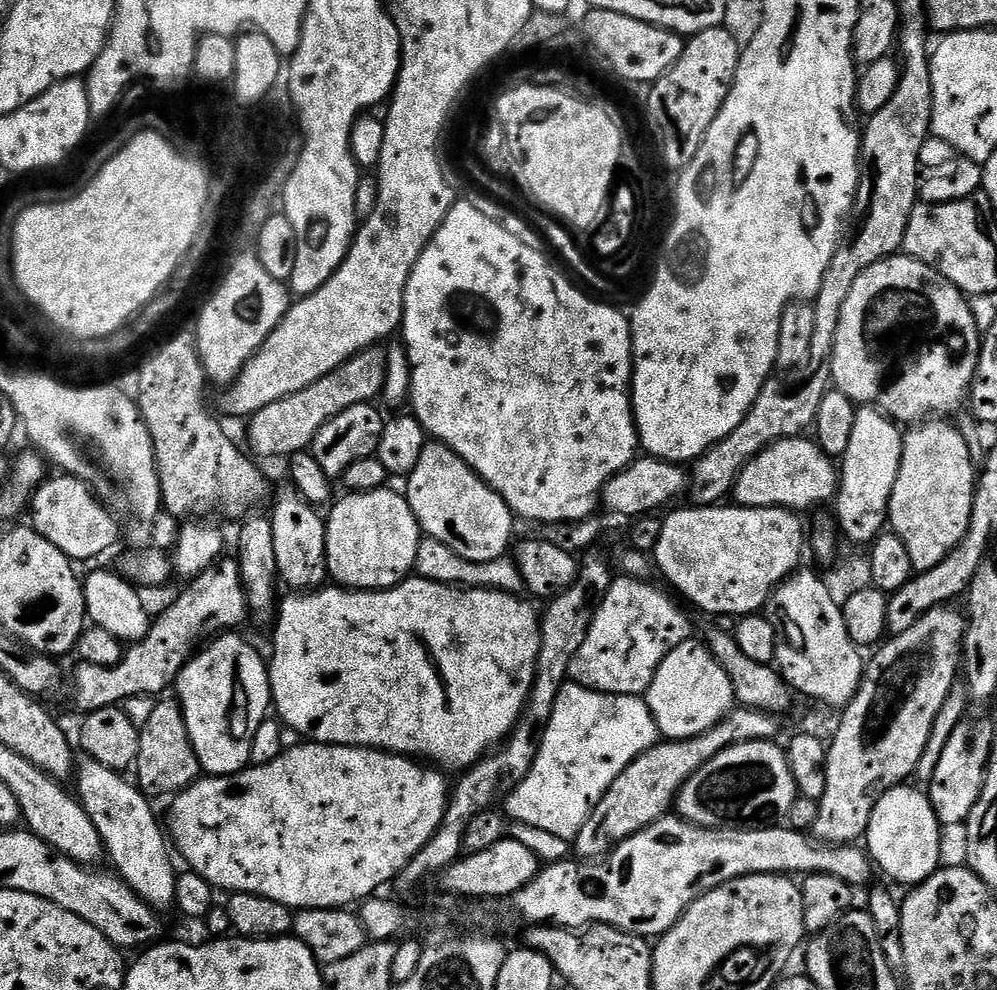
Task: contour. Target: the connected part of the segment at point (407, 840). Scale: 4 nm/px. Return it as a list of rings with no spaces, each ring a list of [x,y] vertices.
[[[301,742],[296,748],[285,750],[274,762],[249,766],[243,772],[236,772],[232,776],[209,776],[203,778],[176,793],[171,801],[172,809],[168,812],[166,832],[171,843],[180,851],[187,867],[206,878],[212,887],[221,893],[235,894],[245,892],[262,898],[270,898],[274,902],[282,902],[287,908],[303,910],[306,908],[342,908],[359,905],[369,899],[384,883],[395,881],[396,875],[403,870],[430,842],[430,838],[438,830],[444,815],[448,810],[450,799],[450,780],[443,771],[436,766],[424,769],[423,763],[415,759],[399,755],[395,752],[382,752],[375,748],[349,748],[347,744],[317,744],[315,742]]]

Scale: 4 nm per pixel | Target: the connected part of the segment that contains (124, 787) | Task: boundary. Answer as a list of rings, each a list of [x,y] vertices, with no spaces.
[[[84,758],[81,761],[74,776],[75,791],[102,838],[107,859],[112,859],[111,867],[149,906],[157,910],[171,909],[176,902],[178,872],[172,869],[172,860],[168,857],[170,844],[161,821],[160,824],[156,821],[153,801],[131,779],[128,781],[127,775],[102,766],[97,760]]]

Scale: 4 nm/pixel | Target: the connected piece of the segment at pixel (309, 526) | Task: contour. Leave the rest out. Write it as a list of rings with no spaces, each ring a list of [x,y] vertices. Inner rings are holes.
[[[287,486],[276,496],[276,509],[270,512],[274,536],[274,558],[276,559],[276,574],[281,581],[289,584],[289,589],[304,594],[309,590],[316,590],[329,579],[328,555],[326,554],[326,520],[323,515],[319,516],[317,509],[309,504],[294,486]]]

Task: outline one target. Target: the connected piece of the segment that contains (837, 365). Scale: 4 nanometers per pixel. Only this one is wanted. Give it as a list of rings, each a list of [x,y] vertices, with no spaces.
[[[910,255],[889,256],[886,260],[879,260],[878,263],[870,266],[860,275],[858,282],[854,282],[854,286],[850,290],[850,298],[846,298],[846,302],[842,306],[842,318],[838,322],[838,334],[832,351],[832,384],[835,391],[849,396],[853,404],[857,406],[875,406],[885,416],[895,420],[901,426],[916,426],[929,418],[944,418],[949,415],[947,412],[952,412],[951,414],[959,413],[963,409],[960,407],[963,404],[965,407],[966,401],[969,399],[972,379],[980,361],[981,339],[980,327],[976,324],[969,297],[965,293],[948,283],[948,280],[942,278],[933,268],[918,262]]]

